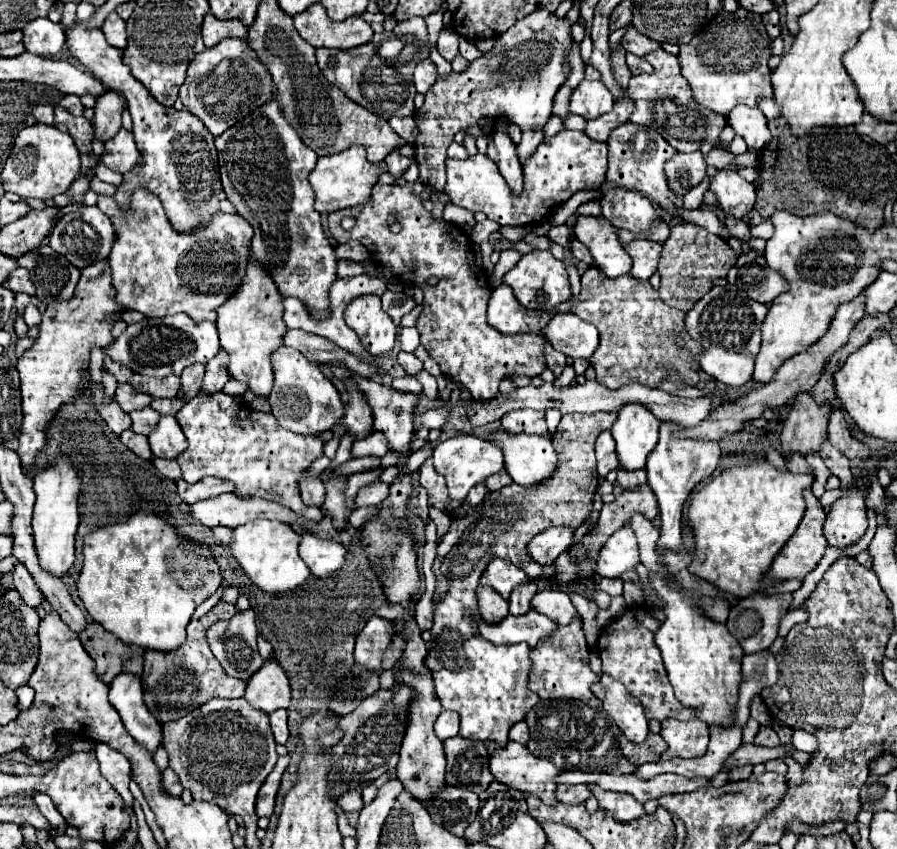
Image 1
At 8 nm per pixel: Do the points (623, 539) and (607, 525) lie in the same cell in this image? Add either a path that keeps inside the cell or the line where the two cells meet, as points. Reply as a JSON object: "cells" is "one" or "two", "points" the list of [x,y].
{"cells":"two","points":[[594,558],[599,554],[601,547],[607,542],[607,539],[624,526]]}

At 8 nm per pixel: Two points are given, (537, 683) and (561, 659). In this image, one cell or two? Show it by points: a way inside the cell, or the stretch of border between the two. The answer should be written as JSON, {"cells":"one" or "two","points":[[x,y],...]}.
{"cells":"one","points":[[538,671]]}

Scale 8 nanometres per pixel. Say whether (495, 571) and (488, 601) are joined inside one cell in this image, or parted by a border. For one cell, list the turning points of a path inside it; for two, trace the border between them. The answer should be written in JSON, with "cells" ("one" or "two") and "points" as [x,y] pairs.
{"cells":"two","points":[[480,584],[495,589],[497,593],[500,593],[505,599],[508,600]]}

